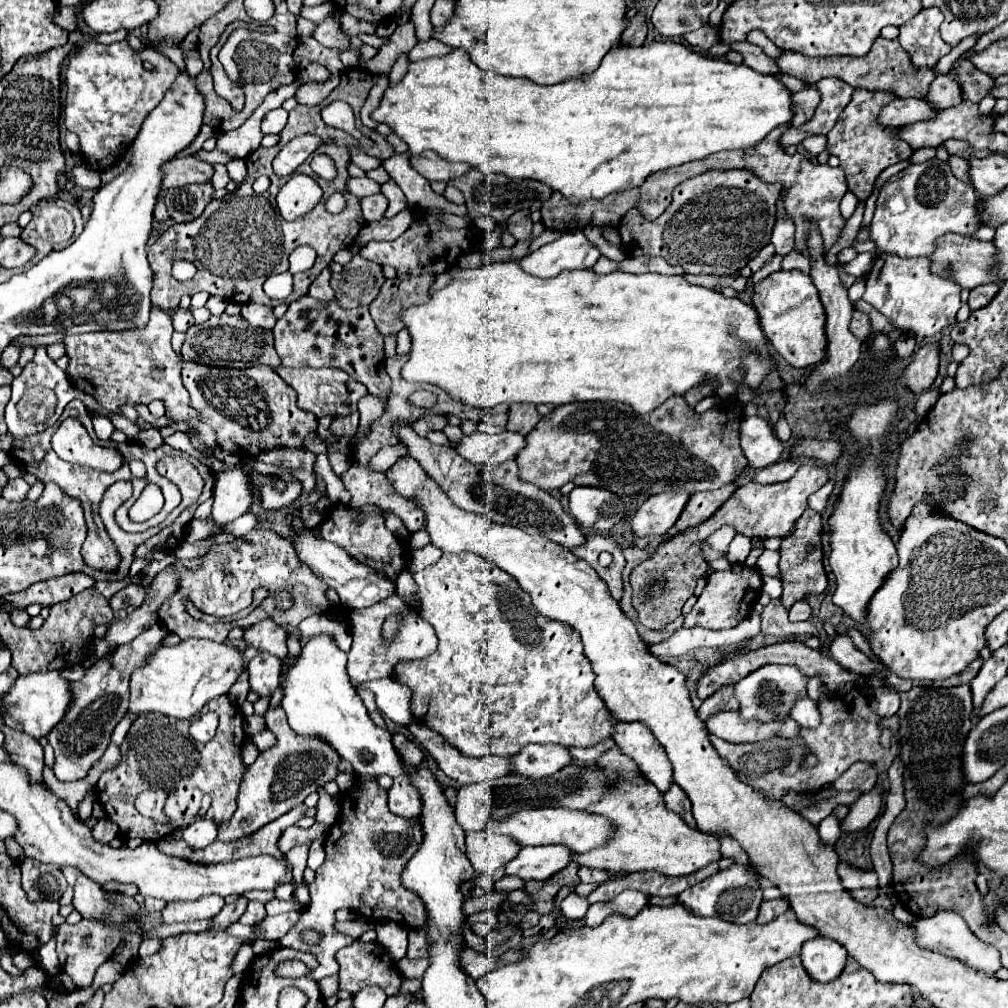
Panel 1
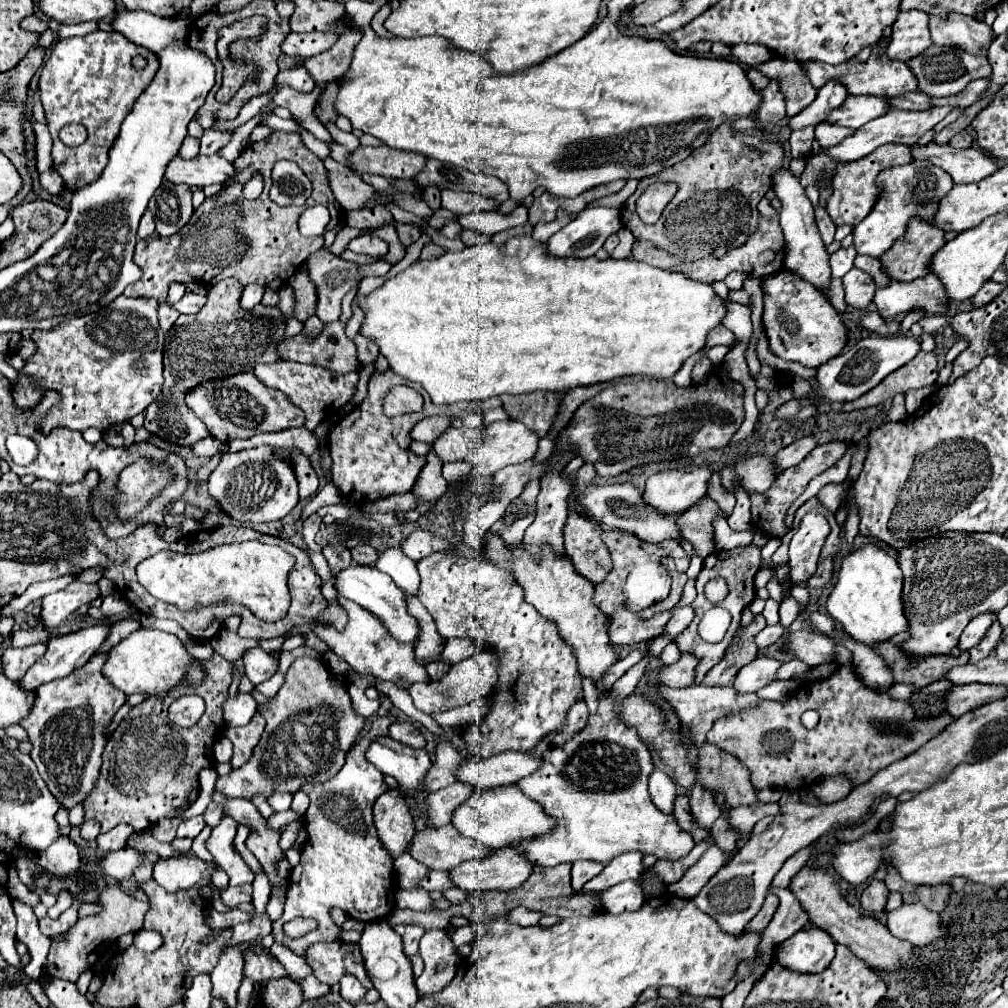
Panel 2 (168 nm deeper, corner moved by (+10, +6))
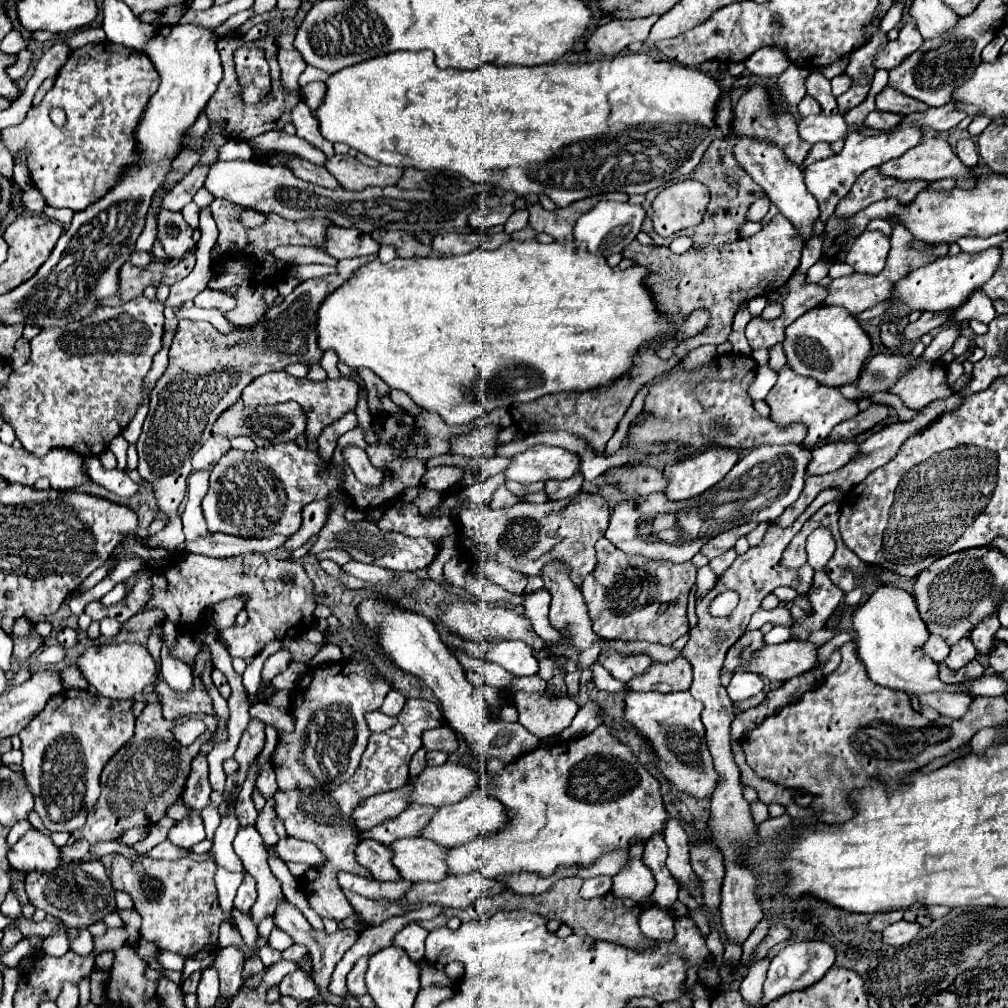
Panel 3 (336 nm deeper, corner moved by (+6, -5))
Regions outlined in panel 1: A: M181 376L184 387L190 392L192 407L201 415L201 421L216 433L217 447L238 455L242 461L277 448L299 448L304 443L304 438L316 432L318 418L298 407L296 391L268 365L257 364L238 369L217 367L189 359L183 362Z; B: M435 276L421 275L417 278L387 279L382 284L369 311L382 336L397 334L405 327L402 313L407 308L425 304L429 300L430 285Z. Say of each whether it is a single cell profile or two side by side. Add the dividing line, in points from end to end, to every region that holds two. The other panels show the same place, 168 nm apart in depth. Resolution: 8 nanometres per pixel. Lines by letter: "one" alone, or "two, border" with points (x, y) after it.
A: one
B: one

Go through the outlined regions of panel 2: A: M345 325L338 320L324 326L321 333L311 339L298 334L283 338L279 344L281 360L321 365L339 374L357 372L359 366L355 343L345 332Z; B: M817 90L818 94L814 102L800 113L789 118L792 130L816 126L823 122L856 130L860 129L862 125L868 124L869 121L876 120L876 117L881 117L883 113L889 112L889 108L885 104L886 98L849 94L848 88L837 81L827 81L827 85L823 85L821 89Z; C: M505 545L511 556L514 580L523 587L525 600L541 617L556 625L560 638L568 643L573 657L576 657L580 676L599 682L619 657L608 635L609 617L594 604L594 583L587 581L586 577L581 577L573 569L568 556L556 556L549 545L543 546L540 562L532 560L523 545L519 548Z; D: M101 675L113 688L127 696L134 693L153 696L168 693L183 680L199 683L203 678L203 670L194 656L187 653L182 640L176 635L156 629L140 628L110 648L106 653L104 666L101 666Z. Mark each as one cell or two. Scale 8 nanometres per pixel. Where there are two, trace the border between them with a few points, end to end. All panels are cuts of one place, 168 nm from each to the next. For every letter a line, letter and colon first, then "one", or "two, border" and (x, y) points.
A: one
B: two, border (849, 94), (836, 107), (823, 121)
C: one
D: one

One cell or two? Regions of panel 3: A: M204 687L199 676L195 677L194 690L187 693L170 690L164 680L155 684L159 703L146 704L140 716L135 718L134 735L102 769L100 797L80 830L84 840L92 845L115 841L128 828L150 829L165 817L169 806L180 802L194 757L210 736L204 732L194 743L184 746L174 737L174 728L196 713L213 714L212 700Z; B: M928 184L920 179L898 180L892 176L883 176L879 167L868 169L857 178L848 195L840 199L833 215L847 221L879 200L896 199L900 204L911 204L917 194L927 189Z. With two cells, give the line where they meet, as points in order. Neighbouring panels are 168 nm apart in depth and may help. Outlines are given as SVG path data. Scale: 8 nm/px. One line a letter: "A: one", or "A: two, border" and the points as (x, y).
A: two, border (159, 702), (162, 714), (166, 719), (172, 720), (181, 716), (185, 718)
B: one

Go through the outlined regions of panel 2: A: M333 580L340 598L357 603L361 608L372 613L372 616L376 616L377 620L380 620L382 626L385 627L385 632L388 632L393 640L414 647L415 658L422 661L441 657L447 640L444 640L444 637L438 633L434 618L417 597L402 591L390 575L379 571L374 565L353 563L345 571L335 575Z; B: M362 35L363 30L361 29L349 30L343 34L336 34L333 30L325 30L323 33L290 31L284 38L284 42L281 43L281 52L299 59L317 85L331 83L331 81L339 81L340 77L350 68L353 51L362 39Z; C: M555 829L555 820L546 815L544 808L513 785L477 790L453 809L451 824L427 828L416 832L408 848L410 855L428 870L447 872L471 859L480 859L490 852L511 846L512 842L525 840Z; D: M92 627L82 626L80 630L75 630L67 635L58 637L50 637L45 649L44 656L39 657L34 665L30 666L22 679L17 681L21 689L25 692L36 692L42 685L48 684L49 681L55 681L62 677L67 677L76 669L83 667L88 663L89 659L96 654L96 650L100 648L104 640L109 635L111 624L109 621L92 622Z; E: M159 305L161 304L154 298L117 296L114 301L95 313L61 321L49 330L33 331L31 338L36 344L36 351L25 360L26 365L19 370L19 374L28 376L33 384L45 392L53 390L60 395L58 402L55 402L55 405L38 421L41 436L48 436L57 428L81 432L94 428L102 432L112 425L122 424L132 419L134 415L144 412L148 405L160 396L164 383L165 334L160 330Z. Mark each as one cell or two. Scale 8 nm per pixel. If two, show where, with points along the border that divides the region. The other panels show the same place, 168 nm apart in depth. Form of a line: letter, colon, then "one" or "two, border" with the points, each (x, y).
A: two, border (407, 594), (407, 610), (419, 624), (418, 641), (413, 646)
B: two, border (339, 34), (326, 50), (313, 54), (301, 61)
C: two, border (451, 823), (452, 827), (461, 835), (469, 836), (489, 848)
D: one
E: one

